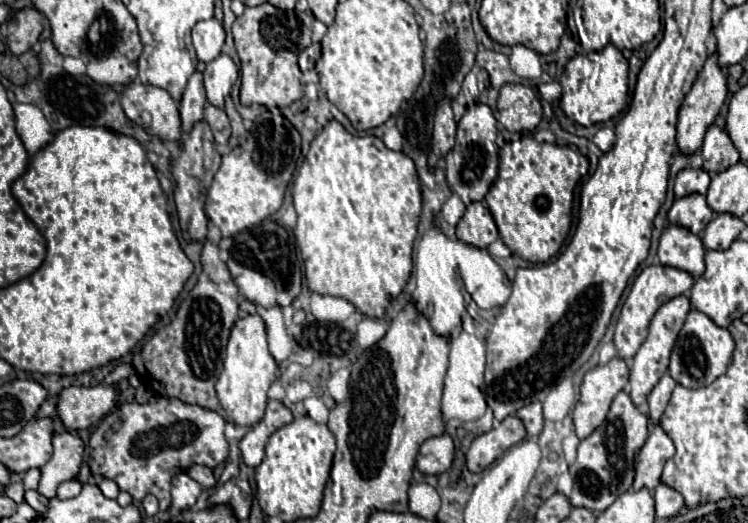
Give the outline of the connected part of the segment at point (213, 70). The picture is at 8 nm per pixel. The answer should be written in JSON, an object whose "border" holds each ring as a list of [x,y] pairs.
{"border":[[[222,53],[214,61],[210,61],[204,71],[204,87],[206,87],[208,103],[222,109],[226,95],[230,93],[236,79],[238,79],[238,69],[230,59],[230,55]]]}

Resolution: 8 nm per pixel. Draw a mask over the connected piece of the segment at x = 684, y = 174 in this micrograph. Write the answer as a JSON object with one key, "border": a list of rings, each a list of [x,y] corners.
{"border":[[[686,167],[676,175],[674,181],[674,193],[676,197],[684,197],[690,193],[706,193],[710,183],[710,175],[706,169],[694,169],[694,167]]]}

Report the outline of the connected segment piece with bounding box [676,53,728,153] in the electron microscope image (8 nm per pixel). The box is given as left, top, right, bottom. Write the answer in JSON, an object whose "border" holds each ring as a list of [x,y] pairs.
{"border":[[[712,53],[712,55],[708,55],[708,61],[700,71],[698,81],[692,85],[692,89],[684,97],[684,103],[678,111],[676,143],[678,143],[678,149],[682,153],[696,153],[702,147],[706,129],[714,123],[720,107],[724,105],[726,93],[728,93],[728,89],[726,89],[726,69],[720,69],[720,65],[716,65],[716,53]]]}

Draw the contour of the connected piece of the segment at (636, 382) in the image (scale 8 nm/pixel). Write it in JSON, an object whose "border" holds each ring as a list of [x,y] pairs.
{"border":[[[680,295],[680,297],[674,297],[672,301],[666,301],[652,317],[648,337],[642,343],[642,347],[638,349],[638,353],[634,355],[634,361],[630,367],[630,397],[632,397],[634,405],[642,405],[646,401],[648,393],[654,389],[654,385],[664,375],[664,371],[668,371],[670,351],[674,347],[674,341],[678,337],[678,331],[682,329],[682,323],[684,323],[688,311],[690,311],[690,299],[686,295]]]}

